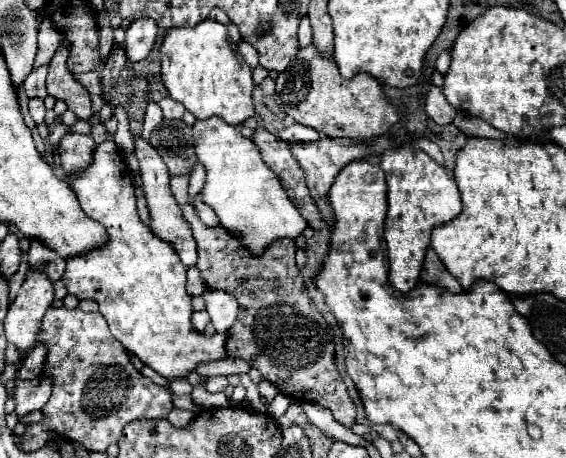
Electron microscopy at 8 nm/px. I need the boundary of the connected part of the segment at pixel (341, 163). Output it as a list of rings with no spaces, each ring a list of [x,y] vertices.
[[[320,138],[318,142],[308,142],[308,144],[306,144],[306,142],[296,142],[294,146],[290,146],[290,152],[294,154],[298,166],[302,166],[302,170],[304,170],[304,174],[306,174],[306,186],[308,186],[308,190],[310,190],[310,196],[316,200],[316,204],[318,204],[318,208],[322,210],[324,218],[332,224],[334,214],[332,214],[332,208],[330,208],[330,204],[328,204],[328,200],[326,200],[326,194],[328,194],[328,190],[330,190],[330,186],[332,186],[336,174],[338,174],[346,164],[350,164],[352,160],[362,158],[362,156],[366,154],[366,148],[364,148],[364,146],[342,146],[342,144],[338,144],[336,140],[332,140],[332,138]]]

